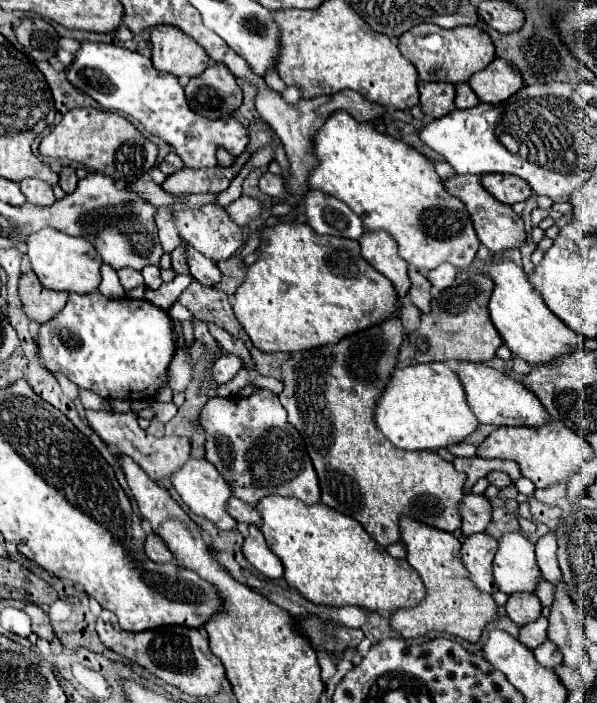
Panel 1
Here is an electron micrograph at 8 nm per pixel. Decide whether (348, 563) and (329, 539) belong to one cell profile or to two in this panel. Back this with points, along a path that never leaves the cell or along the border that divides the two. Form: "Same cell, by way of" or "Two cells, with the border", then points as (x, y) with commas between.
Same cell, by way of (337, 565)

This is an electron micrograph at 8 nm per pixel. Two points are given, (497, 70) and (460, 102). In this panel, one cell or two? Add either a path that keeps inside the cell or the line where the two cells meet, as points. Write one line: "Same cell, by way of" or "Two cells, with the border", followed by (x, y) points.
Two cells, with the border (468, 82), (469, 86), (473, 89), (473, 92), (475, 92), (480, 102)

